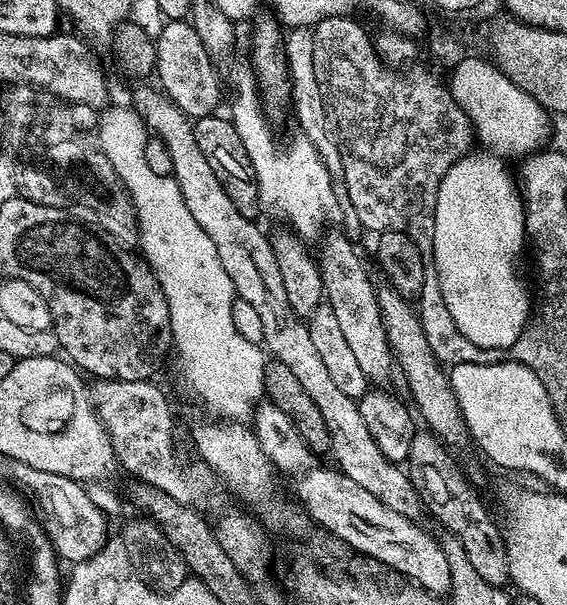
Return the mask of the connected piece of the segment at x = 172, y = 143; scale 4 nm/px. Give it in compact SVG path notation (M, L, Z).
M138 87L134 91L132 106L146 123L146 130L155 139L160 139L168 149L168 157L172 157L174 180L180 185L180 191L188 205L196 223L212 237L212 245L216 245L216 253L220 263L224 265L224 273L232 277L235 296L242 299L254 310L258 323L262 326L262 339L265 350L277 362L288 365L293 375L304 385L308 397L316 401L316 409L324 417L324 425L328 425L330 434L329 454L334 455L337 470L352 477L356 485L368 489L376 501L384 501L388 509L394 509L405 519L420 520L424 515L424 504L414 488L409 474L399 464L388 461L384 453L380 453L380 445L372 441L372 433L368 433L368 425L364 425L364 417L360 417L357 402L349 399L328 377L328 369L324 369L324 361L320 361L320 353L316 353L316 345L312 345L310 328L298 314L288 305L288 293L284 291L284 277L280 277L280 265L276 265L276 253L271 236L265 235L255 220L244 217L236 205L232 205L232 197L224 193L224 185L220 185L216 173L212 173L212 165L204 157L200 145L196 145L194 123L166 92L154 87Z

